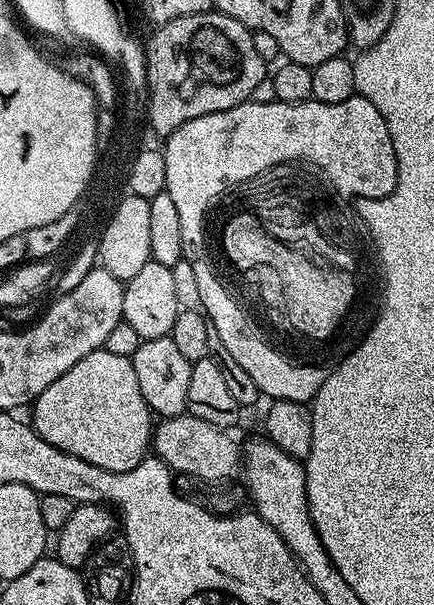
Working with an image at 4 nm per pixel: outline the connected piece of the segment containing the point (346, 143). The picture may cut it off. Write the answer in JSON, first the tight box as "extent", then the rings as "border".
{"extent":[163,96,397,404],"border":[[[354,96],[343,100],[343,104],[323,104],[322,102],[268,102],[259,104],[255,101],[242,102],[240,106],[215,112],[207,116],[199,116],[195,120],[187,120],[173,134],[164,139],[163,153],[165,167],[167,168],[167,180],[165,189],[175,203],[179,212],[179,229],[183,232],[183,248],[185,249],[184,261],[195,268],[195,281],[199,284],[199,296],[201,297],[200,309],[215,332],[219,332],[219,340],[231,352],[235,359],[251,375],[251,380],[259,387],[266,399],[295,400],[306,404],[312,403],[313,397],[319,392],[320,382],[325,376],[325,364],[321,358],[321,366],[317,370],[297,370],[297,366],[289,366],[289,362],[281,362],[269,346],[261,343],[261,338],[253,334],[249,322],[241,315],[241,310],[225,298],[225,290],[213,282],[209,270],[205,266],[205,258],[193,258],[193,242],[201,246],[201,210],[205,210],[205,202],[225,186],[225,182],[237,182],[237,178],[245,178],[245,174],[253,174],[253,170],[261,170],[261,166],[269,166],[269,162],[277,162],[277,158],[313,158],[313,162],[321,162],[329,174],[333,174],[333,182],[341,186],[349,194],[379,195],[385,194],[390,186],[393,186],[393,178],[397,175],[397,161],[395,160],[395,148],[391,144],[391,132],[387,132],[387,120],[379,116],[379,108],[371,104],[371,100]]]}

